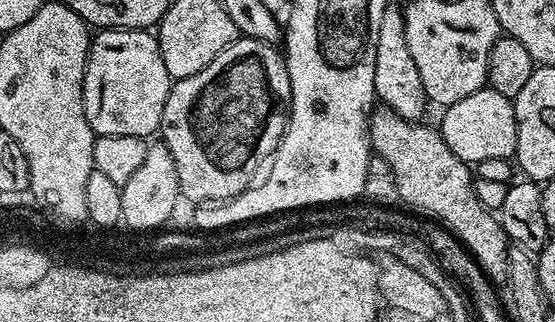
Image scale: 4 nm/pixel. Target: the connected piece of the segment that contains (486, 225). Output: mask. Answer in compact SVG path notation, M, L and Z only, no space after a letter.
M379 106L369 117L369 135L374 155L386 162L400 198L408 204L404 205L412 213L452 232L493 282L506 281L509 241L505 230L498 215L477 198L472 169L445 146L442 131L430 128L427 122L406 120L392 108Z

